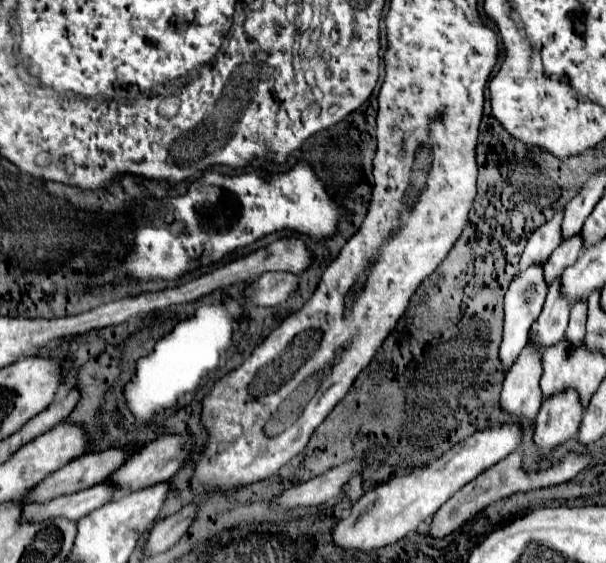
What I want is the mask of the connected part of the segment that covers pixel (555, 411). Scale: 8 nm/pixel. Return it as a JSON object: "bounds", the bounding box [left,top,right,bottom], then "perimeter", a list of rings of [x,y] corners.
{"bounds":[534,389,584,455],"perimeter":[[[564,389],[542,401],[536,417],[534,441],[544,455],[554,451],[560,443],[574,437],[584,415],[582,401],[576,389]]]}

